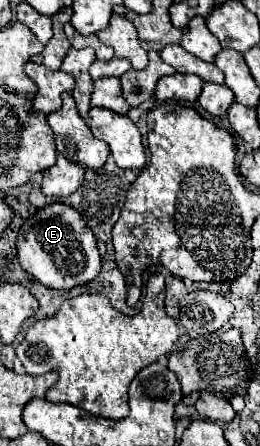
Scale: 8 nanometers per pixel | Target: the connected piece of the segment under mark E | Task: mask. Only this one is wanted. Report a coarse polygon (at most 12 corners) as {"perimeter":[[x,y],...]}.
{"perimeter":[[57,202],[27,226],[21,268],[47,288],[97,278],[97,240]]}

